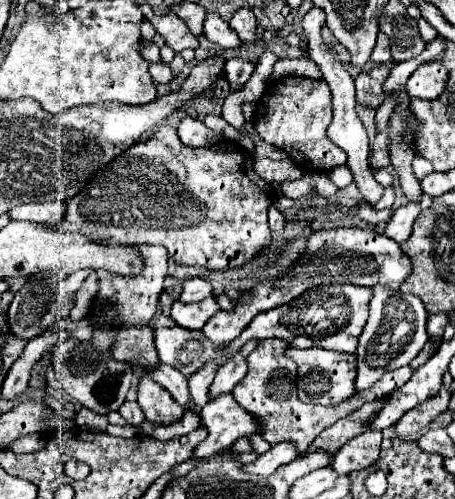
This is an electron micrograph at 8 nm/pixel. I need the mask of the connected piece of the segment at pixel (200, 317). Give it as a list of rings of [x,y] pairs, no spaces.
[[[207,297],[201,303],[193,303],[193,305],[183,305],[181,301],[175,301],[171,309],[171,317],[175,323],[179,323],[185,329],[201,329],[217,311],[219,311],[219,303],[213,297]]]

